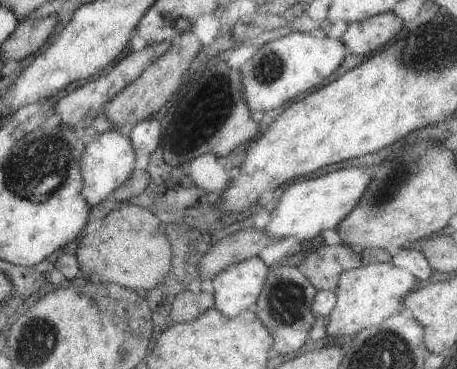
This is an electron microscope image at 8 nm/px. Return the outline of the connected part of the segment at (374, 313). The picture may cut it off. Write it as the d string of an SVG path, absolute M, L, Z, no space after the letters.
M389 261L386 263L374 263L365 266L360 266L351 270L343 271L339 275L336 287L333 289L335 295L335 304L332 307L332 311L327 317L315 318L312 327L308 331L307 341L312 343L322 339L324 335L328 335L331 338L338 339L342 337L342 341L346 337L350 337L362 328L378 325L383 322L387 317L399 313L403 308L402 298L412 290L414 284L417 283L417 279L408 273L405 269L394 267Z

